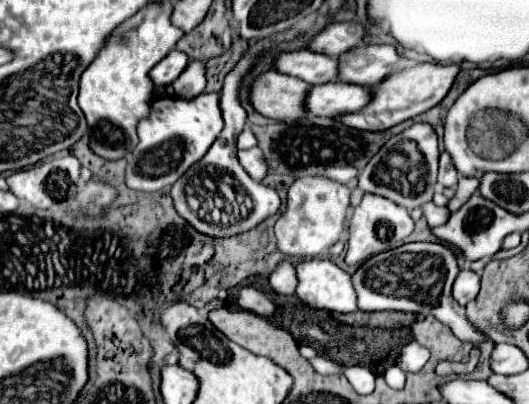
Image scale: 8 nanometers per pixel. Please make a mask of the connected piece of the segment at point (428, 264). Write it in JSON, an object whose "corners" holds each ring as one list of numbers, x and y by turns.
{"corners":[[405,243,397,249,373,255,353,275,357,287,361,311,409,311,421,315,433,315,453,329,461,341,485,343,491,341,487,333,473,327,465,309,453,299,451,287,459,273,457,255,441,243]]}

